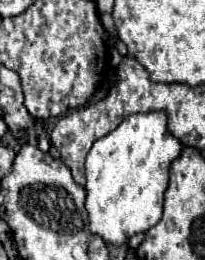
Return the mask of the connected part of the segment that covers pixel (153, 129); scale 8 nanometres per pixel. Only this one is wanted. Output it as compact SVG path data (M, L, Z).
M148 112L132 114L124 118L118 128L114 128L104 138L96 140L86 156L86 210L88 226L92 234L98 234L108 244L124 244L132 234L146 232L160 222L164 192L168 188L170 164L180 156L184 144L174 138L166 128L166 112Z

